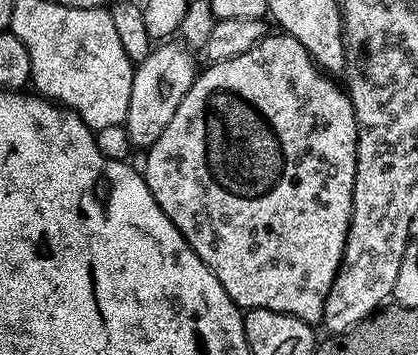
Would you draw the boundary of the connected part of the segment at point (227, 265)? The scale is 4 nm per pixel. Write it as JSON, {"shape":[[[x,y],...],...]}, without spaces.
{"shape":[[[282,31],[272,32],[263,37],[257,47],[249,47],[245,55],[237,55],[237,59],[225,59],[225,63],[208,64],[207,70],[196,76],[193,87],[185,91],[185,99],[181,99],[181,107],[177,107],[177,115],[169,119],[169,127],[161,131],[161,135],[146,150],[147,169],[145,176],[149,191],[153,191],[153,199],[169,215],[169,219],[181,231],[181,235],[197,251],[197,255],[217,275],[217,283],[225,287],[225,295],[233,299],[240,310],[268,309],[281,311],[285,315],[293,315],[304,321],[306,325],[315,327],[322,322],[325,311],[325,299],[333,287],[333,279],[343,262],[345,243],[351,226],[353,211],[353,183],[357,175],[357,119],[353,111],[353,103],[347,96],[342,84],[334,85],[332,78],[316,65],[315,60],[293,39]]]}

